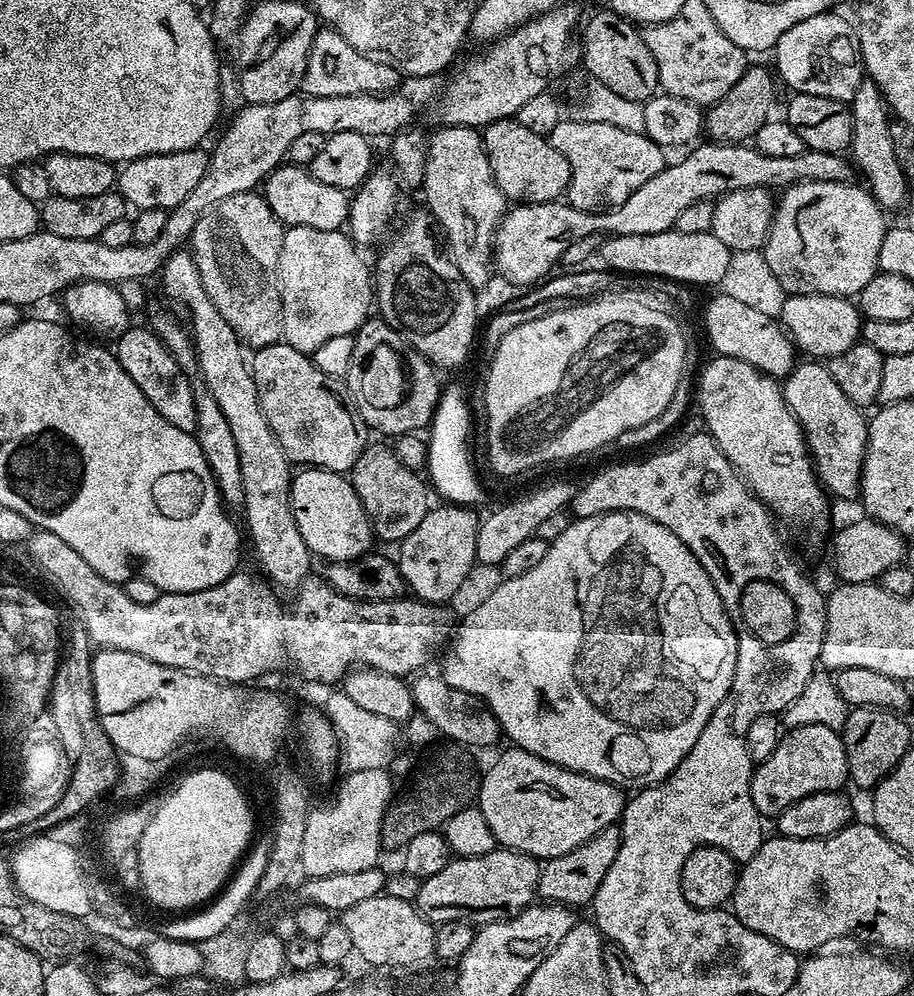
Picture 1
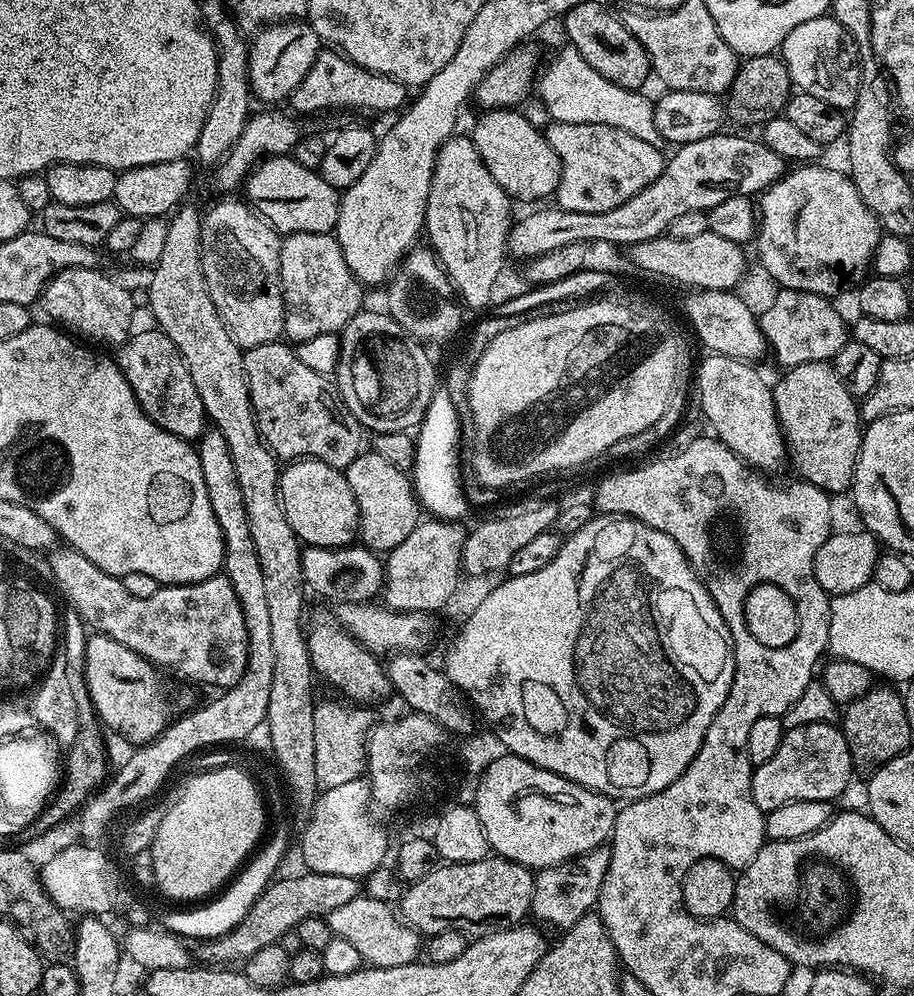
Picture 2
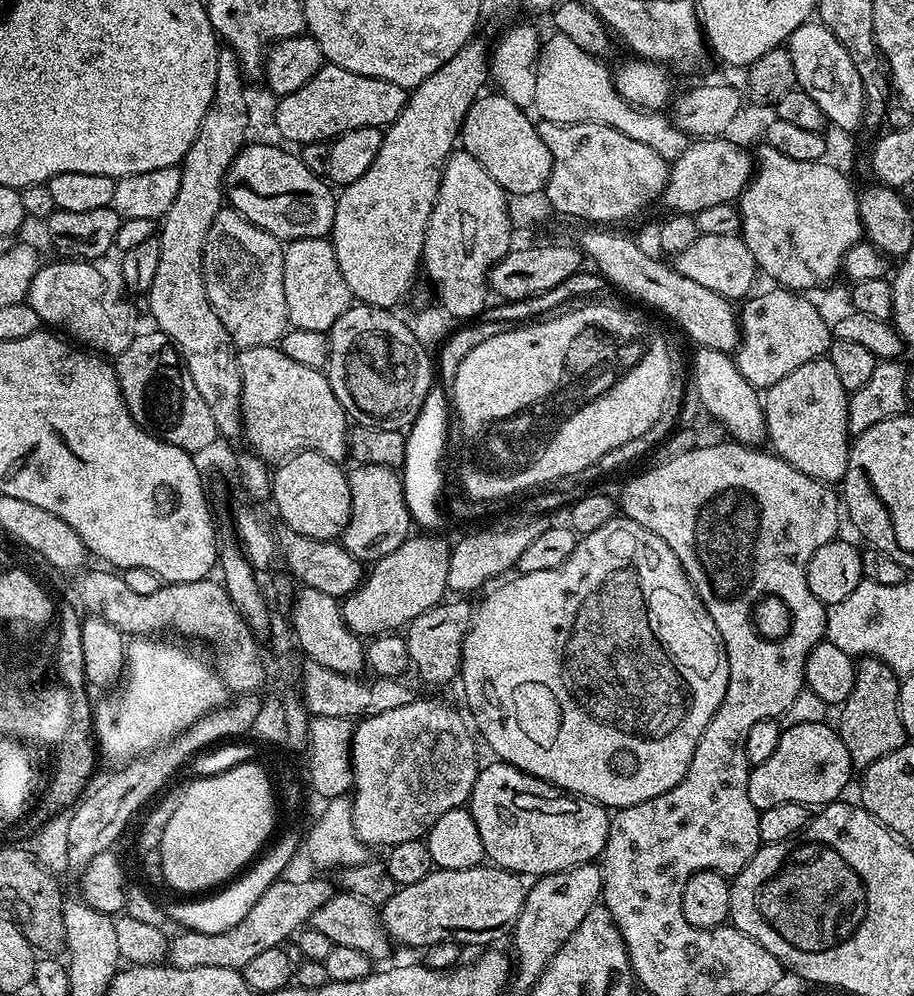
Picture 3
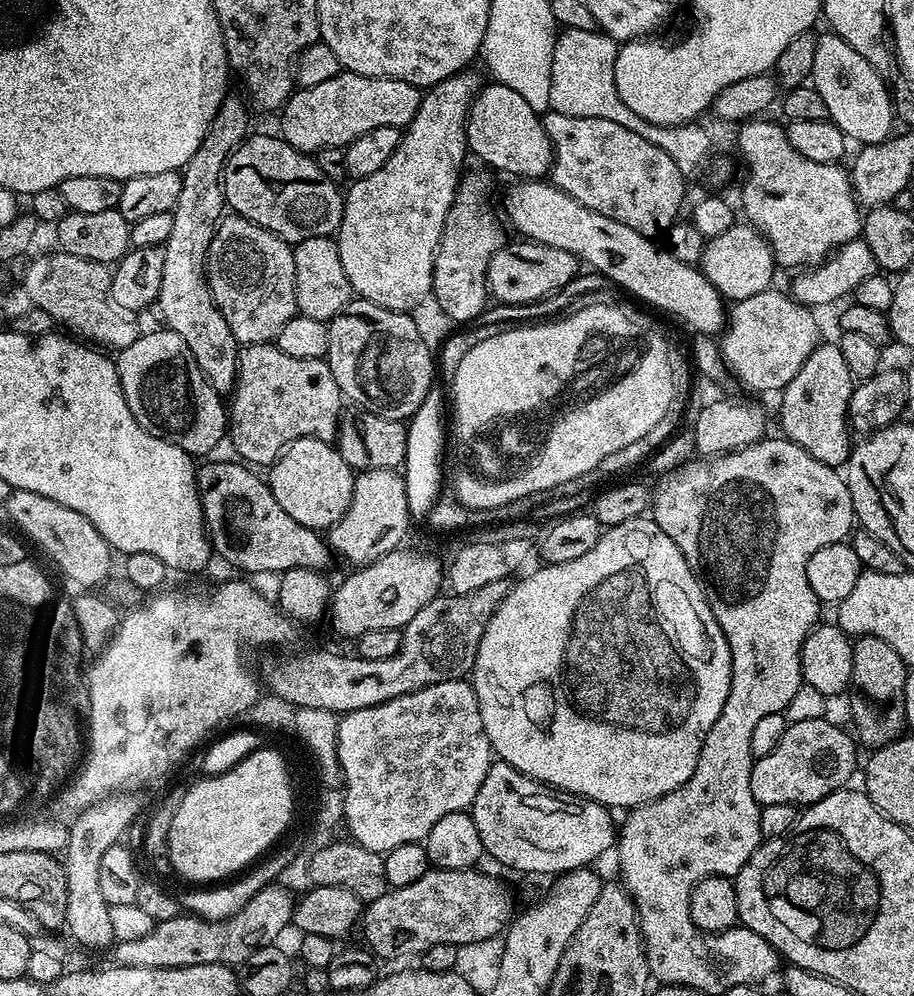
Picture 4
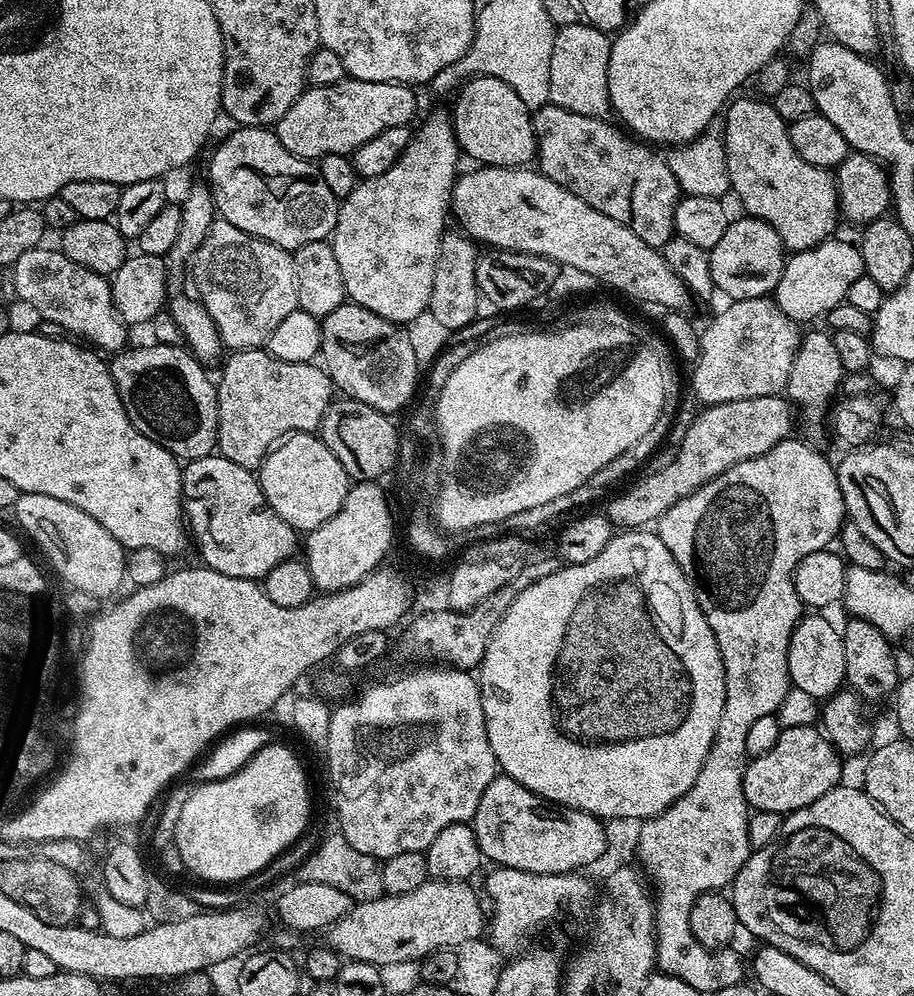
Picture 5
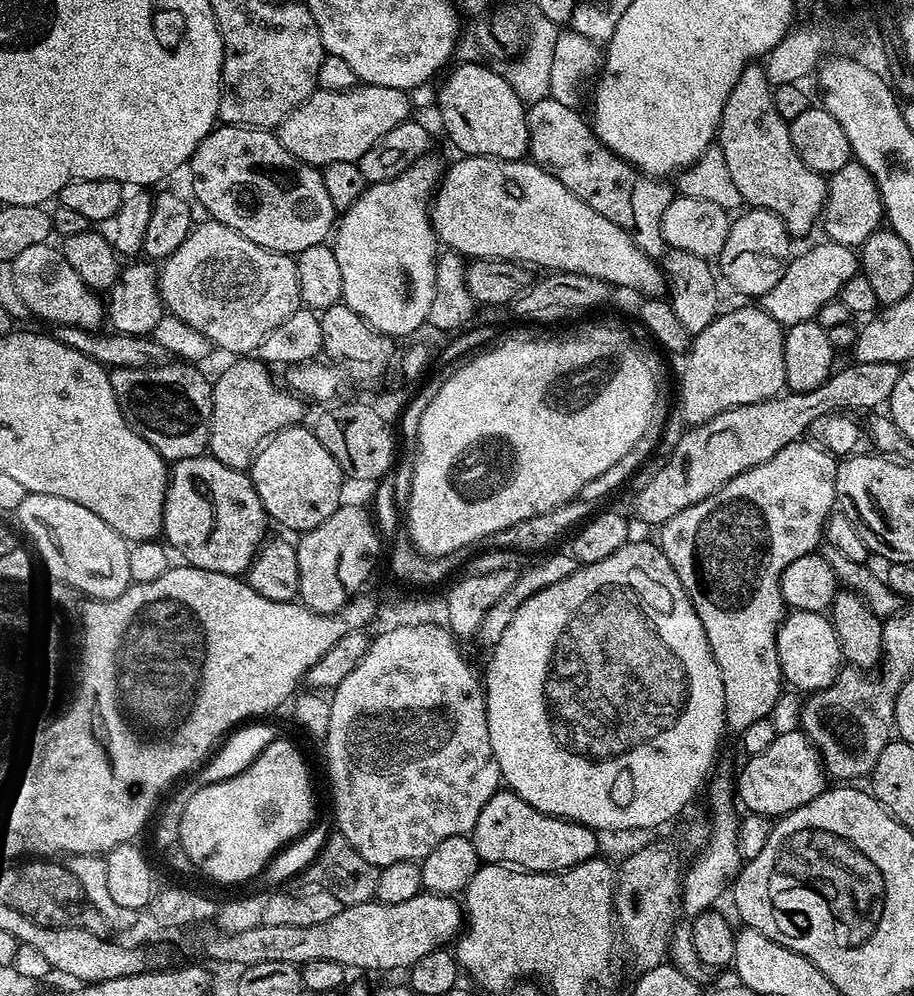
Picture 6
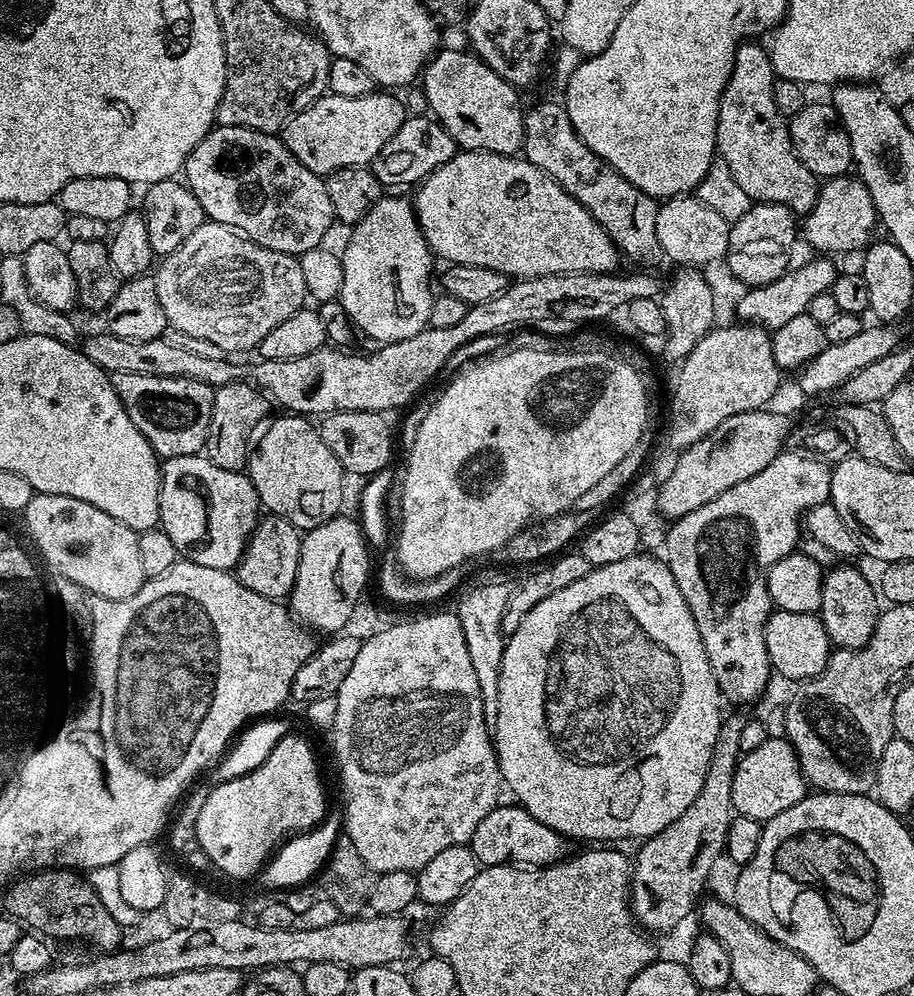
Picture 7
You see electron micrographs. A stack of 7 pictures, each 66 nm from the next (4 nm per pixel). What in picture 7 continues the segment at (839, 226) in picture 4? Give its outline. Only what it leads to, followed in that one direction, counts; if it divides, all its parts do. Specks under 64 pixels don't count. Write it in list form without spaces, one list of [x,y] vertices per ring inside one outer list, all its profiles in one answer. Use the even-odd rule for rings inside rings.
[[[745,42],[736,52],[732,73],[718,106],[716,150],[751,200],[781,204],[793,214],[806,214],[816,201],[818,177],[806,170],[794,150],[788,120],[778,106],[774,106],[772,86],[778,73],[772,68],[769,49],[756,43],[760,42]]]

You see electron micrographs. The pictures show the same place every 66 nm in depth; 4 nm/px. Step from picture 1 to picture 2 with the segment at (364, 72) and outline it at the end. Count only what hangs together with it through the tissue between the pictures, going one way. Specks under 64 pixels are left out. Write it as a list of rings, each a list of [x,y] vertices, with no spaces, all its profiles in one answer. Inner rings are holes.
[[[322,50],[314,58],[314,66],[310,66],[306,78],[302,78],[300,85],[292,91],[290,105],[292,104],[293,113],[336,112],[339,108],[357,108],[360,112],[395,113],[405,107],[408,95],[410,96],[409,89],[402,82],[389,76],[378,76],[375,72],[367,72],[340,52]]]

